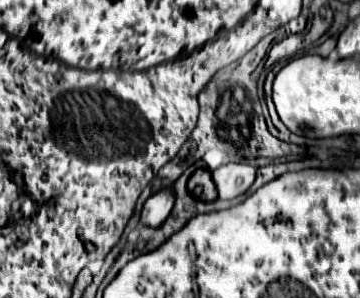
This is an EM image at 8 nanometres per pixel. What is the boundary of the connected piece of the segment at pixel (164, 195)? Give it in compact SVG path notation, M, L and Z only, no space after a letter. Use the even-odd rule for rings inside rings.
M157 192L153 194L145 204L143 204L143 210L141 210L141 224L143 226L151 226L151 228L159 228L165 218L169 216L171 208L173 208L173 194L171 192Z

